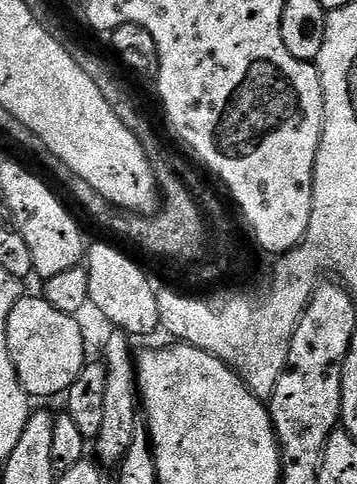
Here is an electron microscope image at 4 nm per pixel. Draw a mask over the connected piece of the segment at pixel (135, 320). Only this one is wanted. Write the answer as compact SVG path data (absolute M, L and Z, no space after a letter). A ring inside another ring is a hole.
M97 244L88 249L87 267L91 282L90 305L98 308L113 323L114 329L130 337L149 336L161 328L157 288L149 281L149 276L129 256L124 256L109 244Z

